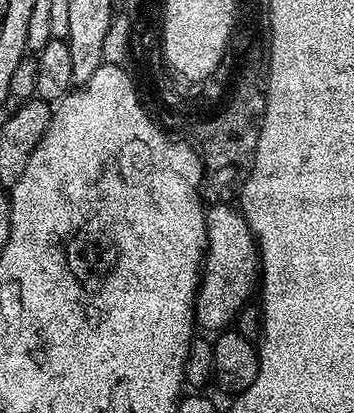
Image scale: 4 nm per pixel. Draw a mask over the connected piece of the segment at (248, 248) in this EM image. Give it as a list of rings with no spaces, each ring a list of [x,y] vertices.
[[[215,203],[206,207],[206,257],[202,260],[202,281],[198,285],[196,300],[196,323],[199,328],[213,333],[221,333],[246,307],[250,298],[255,298],[260,287],[260,260],[258,241],[254,238],[248,221],[241,210],[230,203]]]

